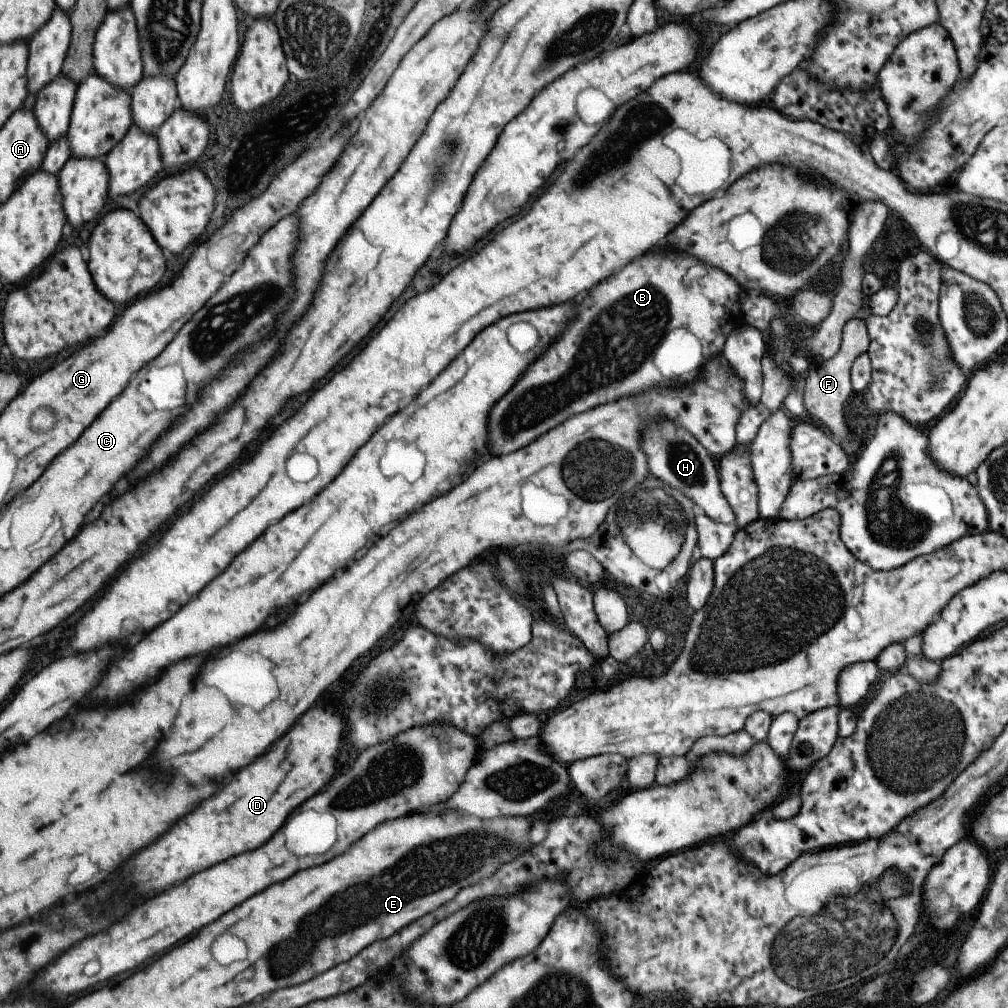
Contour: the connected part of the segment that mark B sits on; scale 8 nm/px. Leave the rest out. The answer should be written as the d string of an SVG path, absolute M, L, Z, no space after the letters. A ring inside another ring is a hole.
M645 254L635 258L629 266L611 274L609 280L599 282L589 290L579 302L575 312L577 318L569 322L559 340L555 340L525 370L505 398L497 400L497 406L493 406L493 412L489 414L491 450L497 454L519 450L569 416L623 396L633 396L659 386L679 388L693 384L698 373L706 373L714 365L727 335L736 332L743 322L737 316L740 314L738 294L741 291L741 286L729 274L683 254ZM669 326L689 330L699 340L702 353L701 366L675 380L661 378L649 360L651 350L657 347L659 338L669 331Z

